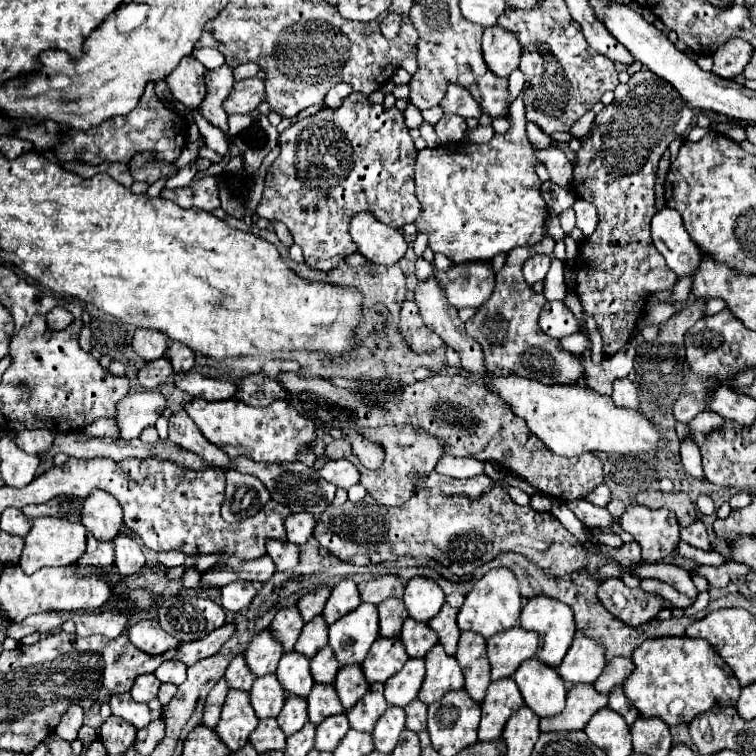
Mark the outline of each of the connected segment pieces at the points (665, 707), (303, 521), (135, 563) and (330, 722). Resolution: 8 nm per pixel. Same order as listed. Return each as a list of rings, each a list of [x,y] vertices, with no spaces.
[[[663,636],[647,638],[635,650],[635,670],[623,682],[623,690],[641,716],[659,716],[665,724],[677,726],[681,722],[691,722],[697,714],[703,714],[713,706],[735,706],[741,686],[733,670],[723,662],[723,658],[713,650],[707,640],[695,640],[687,636]]]
[[[297,512],[289,514],[285,518],[285,530],[287,530],[287,540],[293,544],[305,544],[313,532],[315,518],[313,514],[307,512]]]
[[[117,534],[113,544],[115,544],[115,566],[123,576],[137,574],[141,566],[145,566],[145,556],[131,536]]]
[[[335,714],[325,718],[319,726],[317,726],[317,734],[315,734],[315,748],[317,750],[327,750],[333,752],[335,746],[341,742],[341,738],[347,734],[349,730],[349,720],[345,714]]]

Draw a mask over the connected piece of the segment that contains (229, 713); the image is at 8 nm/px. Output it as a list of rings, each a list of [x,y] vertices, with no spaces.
[[[231,688],[221,710],[221,720],[215,728],[219,738],[223,738],[229,750],[235,752],[249,740],[249,734],[255,730],[257,724],[259,718],[251,706],[249,692]]]

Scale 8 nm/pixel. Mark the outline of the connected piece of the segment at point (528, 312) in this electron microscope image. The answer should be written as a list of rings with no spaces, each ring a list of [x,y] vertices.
[[[511,250],[505,266],[497,272],[493,296],[477,308],[477,314],[465,324],[465,330],[475,338],[485,354],[485,366],[491,374],[519,374],[535,378],[543,384],[577,384],[583,378],[583,360],[561,348],[559,342],[543,334],[539,328],[539,312],[545,306],[545,296],[537,294],[523,278],[523,262],[527,250]]]

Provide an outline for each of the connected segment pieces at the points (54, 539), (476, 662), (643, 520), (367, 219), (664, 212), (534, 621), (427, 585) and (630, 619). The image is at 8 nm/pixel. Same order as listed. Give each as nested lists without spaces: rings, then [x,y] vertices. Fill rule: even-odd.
[[[41,516],[33,520],[31,532],[25,536],[25,548],[19,560],[19,566],[23,566],[25,574],[33,574],[35,570],[43,566],[69,566],[75,564],[77,558],[85,550],[85,526],[81,522],[69,522],[63,518],[53,516]]]
[[[461,632],[457,654],[455,654],[463,674],[465,688],[475,702],[485,698],[485,690],[491,684],[489,662],[485,656],[485,638],[475,632]]]
[[[631,504],[621,516],[621,526],[641,546],[643,562],[661,562],[679,542],[679,524],[675,514],[665,508],[651,510]]]
[[[369,212],[355,214],[349,226],[351,238],[357,244],[357,250],[369,260],[379,264],[395,264],[405,256],[407,242],[403,234],[377,218]]]
[[[663,206],[651,220],[651,234],[657,250],[667,260],[667,266],[677,274],[693,274],[701,262],[701,250],[691,242],[683,228],[683,220],[677,210]]]
[[[533,596],[521,610],[521,626],[539,632],[537,658],[557,668],[575,636],[575,618],[565,602],[549,596]]]
[[[413,576],[405,586],[403,600],[413,620],[429,622],[445,604],[445,594],[433,578]]]
[[[607,578],[597,592],[601,604],[629,626],[651,622],[663,608],[665,600],[657,594],[629,588],[621,578]]]

